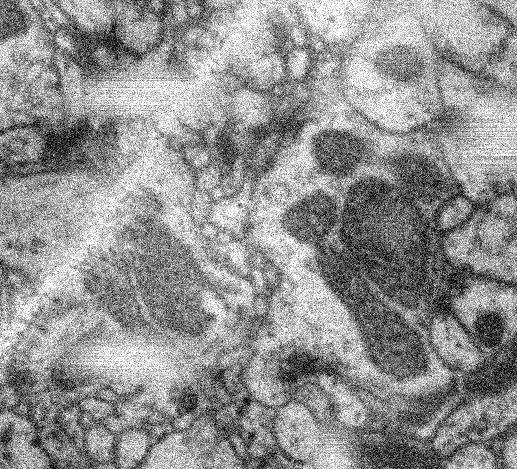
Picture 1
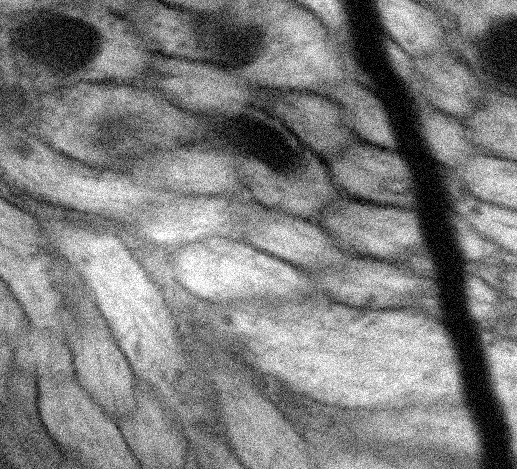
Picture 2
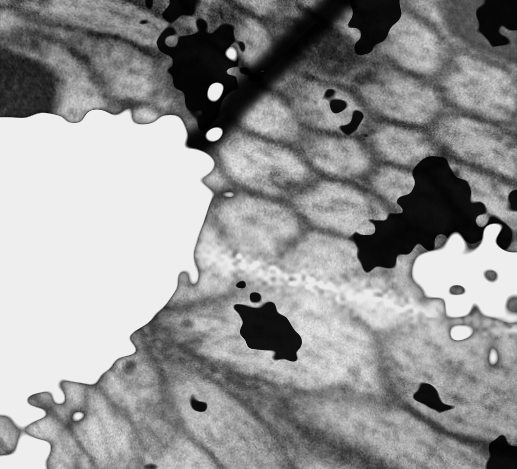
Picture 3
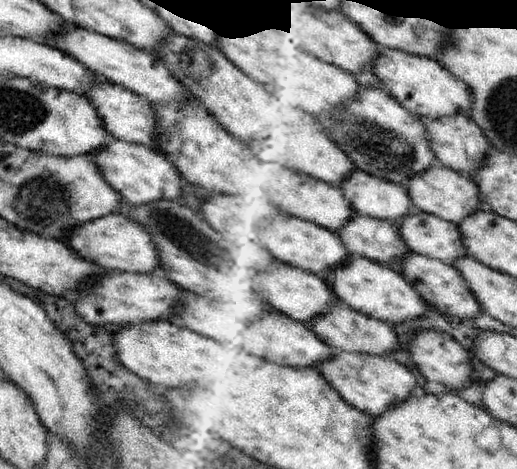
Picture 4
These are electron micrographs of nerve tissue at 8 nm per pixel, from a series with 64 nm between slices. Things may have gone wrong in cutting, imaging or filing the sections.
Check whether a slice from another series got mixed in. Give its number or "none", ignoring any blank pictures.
1

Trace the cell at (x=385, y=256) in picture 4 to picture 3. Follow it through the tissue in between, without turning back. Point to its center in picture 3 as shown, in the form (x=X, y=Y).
(x=340, y=159)

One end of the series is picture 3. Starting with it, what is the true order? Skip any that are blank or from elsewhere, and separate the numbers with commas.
3, 2, 4

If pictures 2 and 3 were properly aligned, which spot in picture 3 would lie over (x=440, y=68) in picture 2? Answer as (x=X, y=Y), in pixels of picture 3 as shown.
(x=406, y=29)

